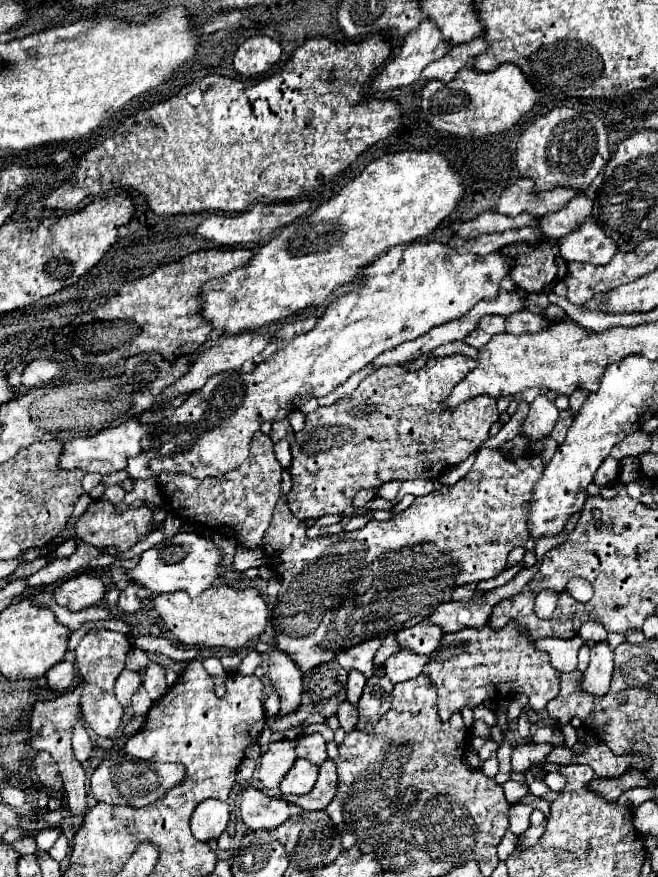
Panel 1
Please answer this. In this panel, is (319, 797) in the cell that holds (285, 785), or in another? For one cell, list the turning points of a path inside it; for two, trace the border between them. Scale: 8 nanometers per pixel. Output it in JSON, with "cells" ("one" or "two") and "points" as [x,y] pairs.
{"cells":"two","points":[[283,795],[309,794],[312,791],[312,788],[314,788],[314,784],[318,779],[319,767]]}

